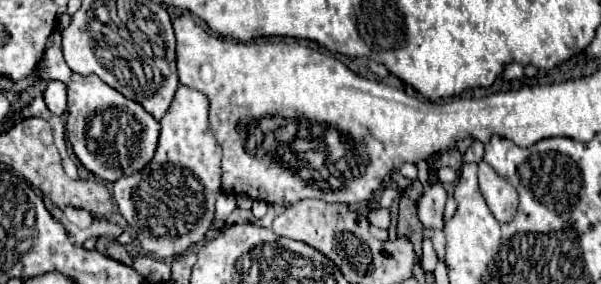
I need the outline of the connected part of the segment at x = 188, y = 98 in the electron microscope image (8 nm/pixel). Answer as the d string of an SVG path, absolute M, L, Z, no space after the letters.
M181 85L175 93L169 111L159 123L161 133L153 159L139 173L115 181L113 197L129 229L137 233L143 251L159 261L169 261L173 257L185 255L199 241L205 241L205 233L209 231L215 219L215 201L221 195L221 149L213 131L209 129L207 97L203 97L203 93L195 89L187 89Z

